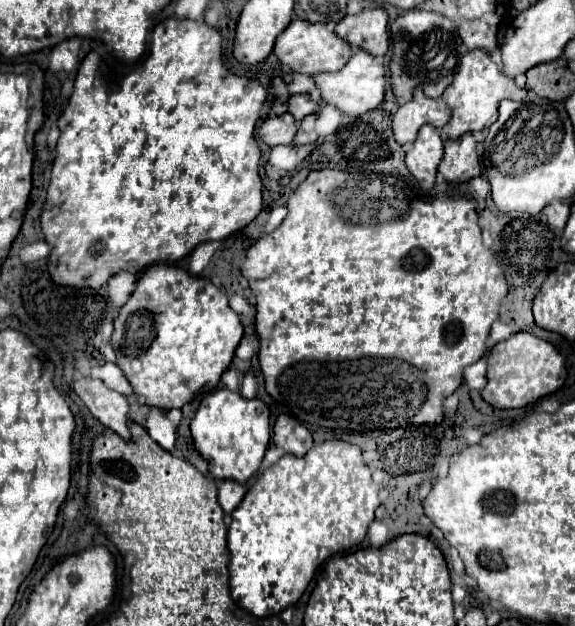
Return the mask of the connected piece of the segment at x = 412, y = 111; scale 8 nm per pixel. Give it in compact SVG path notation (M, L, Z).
M414 91L412 101L404 103L392 119L394 139L400 145L412 143L416 139L418 129L424 123L440 129L448 123L448 119L450 119L450 107L442 99L428 99L422 91Z

